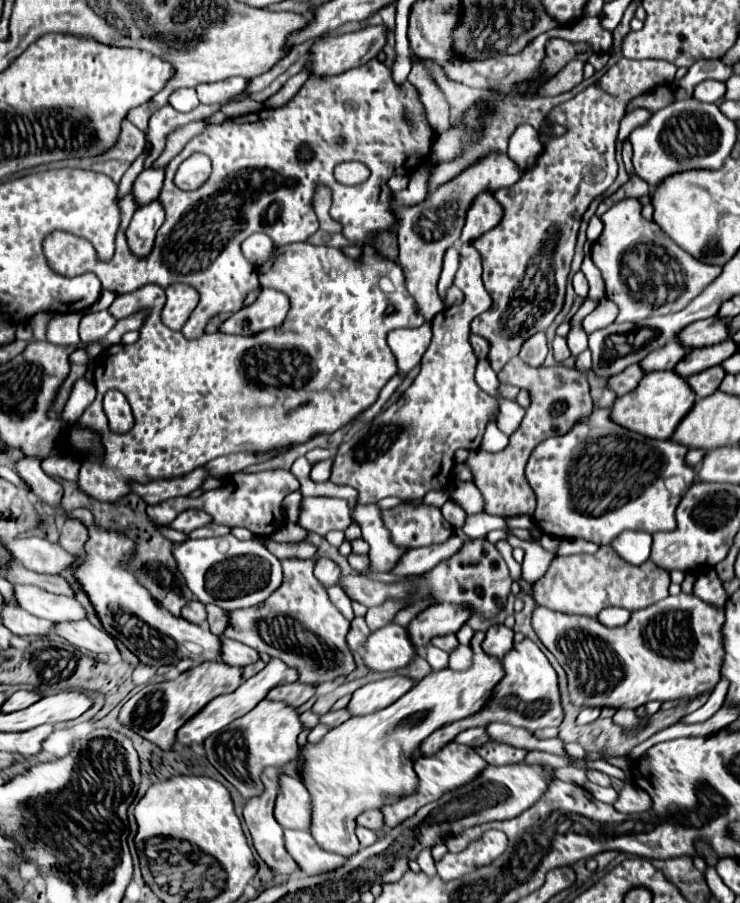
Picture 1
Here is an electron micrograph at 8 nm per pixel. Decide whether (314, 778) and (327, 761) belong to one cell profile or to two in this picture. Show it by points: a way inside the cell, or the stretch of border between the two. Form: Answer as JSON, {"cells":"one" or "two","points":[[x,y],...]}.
{"cells":"one","points":[[317,769]]}

